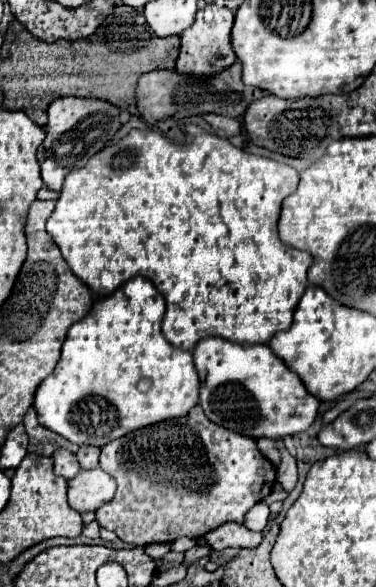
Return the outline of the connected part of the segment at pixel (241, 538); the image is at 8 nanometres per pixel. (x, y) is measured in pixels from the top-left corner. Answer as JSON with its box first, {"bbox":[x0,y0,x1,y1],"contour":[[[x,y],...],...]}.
{"bbox":[205,523,263,551],"contour":[[[225,523],[223,527],[217,527],[217,529],[209,531],[209,535],[205,535],[205,539],[209,541],[209,545],[215,551],[221,551],[221,549],[227,549],[227,547],[253,549],[261,543],[263,533],[261,531],[251,531],[243,523]]]}

